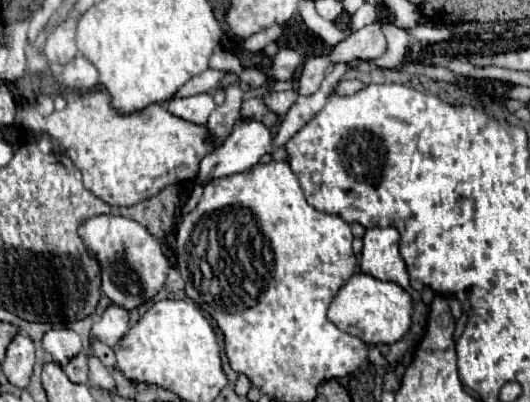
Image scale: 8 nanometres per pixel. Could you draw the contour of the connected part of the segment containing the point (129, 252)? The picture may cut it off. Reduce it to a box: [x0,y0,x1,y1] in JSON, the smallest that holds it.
[79,216,169,312]

